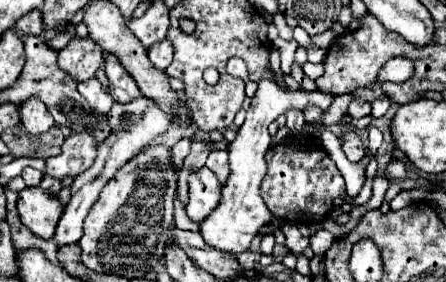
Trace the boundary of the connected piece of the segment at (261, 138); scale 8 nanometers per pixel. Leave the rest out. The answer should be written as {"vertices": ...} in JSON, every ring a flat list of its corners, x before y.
{"vertices":[[261,80,255,98,251,100,251,106,247,110,247,120,239,128,237,138,229,144,229,166,231,176,221,192,219,206,201,222,201,236,205,242,217,250,229,252,229,254,241,254,249,248,251,240,273,222,273,214,265,208,265,202,259,194,259,184,265,176,265,152,271,148,271,136,267,132,267,126,279,116,285,114,289,108,303,110,307,104,315,102,315,94,303,92,303,90,283,90,277,86,277,82]]}

